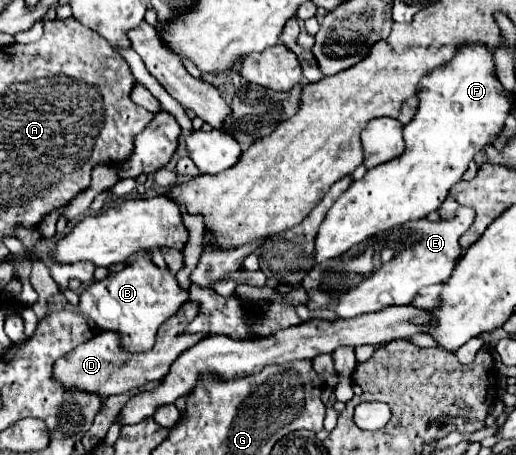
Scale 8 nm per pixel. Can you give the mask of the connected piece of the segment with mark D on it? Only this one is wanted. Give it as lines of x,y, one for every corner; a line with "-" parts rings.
187,302
173,318
169,318
159,334
157,334
157,342
151,350
141,352
141,354
131,354
127,350
121,350
121,336
113,334
113,332
99,332
97,338
77,346
77,350
71,350
69,354
65,354
63,358
59,358
55,362
53,368
53,376
65,386
65,388
79,388
79,390
87,390
87,392
95,392
103,398
113,396
113,394
121,394
127,392
131,388
139,388
147,382
159,380
169,372
169,366
179,358
181,352
185,352
187,348
195,346
199,340
207,338
209,334
189,334
185,332
187,324
197,316
197,302

